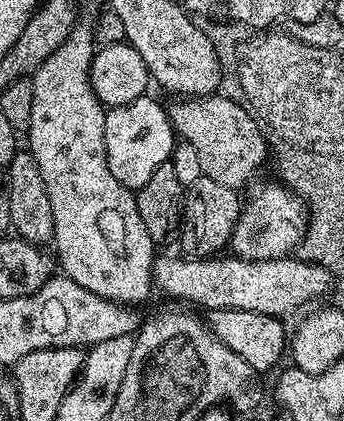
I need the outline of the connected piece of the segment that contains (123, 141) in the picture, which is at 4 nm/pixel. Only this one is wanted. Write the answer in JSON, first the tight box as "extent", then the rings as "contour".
{"extent":[105,94,175,190],"contour":[[[146,94],[135,98],[133,102],[110,108],[105,113],[105,157],[107,166],[115,178],[130,190],[147,186],[151,182],[151,174],[159,170],[159,166],[170,163],[175,145],[173,124],[169,121],[166,105],[152,100]]]}

